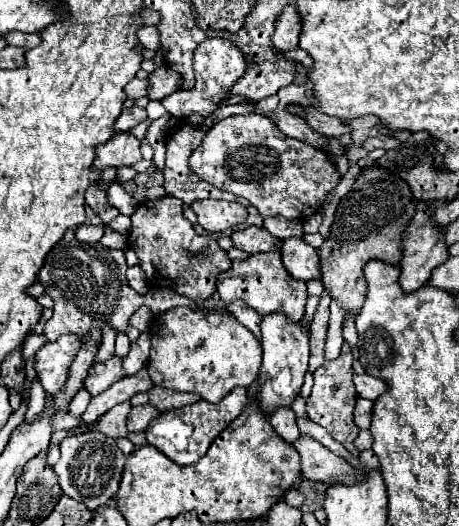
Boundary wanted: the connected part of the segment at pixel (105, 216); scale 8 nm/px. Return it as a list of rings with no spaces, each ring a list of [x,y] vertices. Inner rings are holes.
[[[106,168],[106,172],[102,172],[102,178],[92,182],[86,188],[86,204],[100,216],[100,220],[104,224],[108,224],[110,220],[114,220],[120,214],[118,208],[110,206],[110,202],[106,198],[106,192],[108,192],[110,184],[114,182],[114,178],[116,178],[116,170],[114,168]]]

